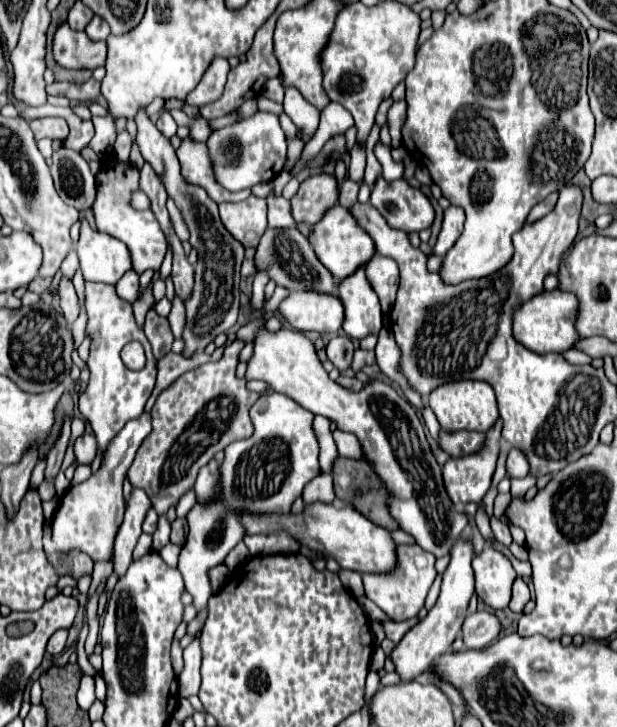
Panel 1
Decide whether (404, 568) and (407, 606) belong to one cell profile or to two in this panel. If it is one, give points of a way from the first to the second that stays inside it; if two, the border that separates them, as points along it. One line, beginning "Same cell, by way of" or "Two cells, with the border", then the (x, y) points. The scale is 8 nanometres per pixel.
Same cell, by way of (399, 587)

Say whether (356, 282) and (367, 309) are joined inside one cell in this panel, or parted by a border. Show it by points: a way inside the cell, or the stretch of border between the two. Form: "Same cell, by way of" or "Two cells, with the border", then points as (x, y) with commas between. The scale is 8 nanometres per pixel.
Same cell, by way of (362, 307)

